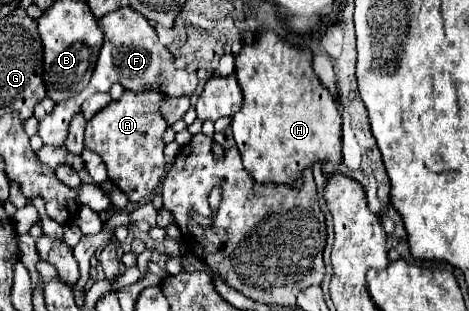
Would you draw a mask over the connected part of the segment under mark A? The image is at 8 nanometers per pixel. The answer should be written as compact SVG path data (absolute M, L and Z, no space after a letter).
M125 91L119 101L111 101L87 123L85 147L103 159L107 167L107 177L113 181L115 187L125 191L129 201L141 201L161 181L165 169L165 143L161 137L167 129L167 123L159 111L159 103L163 99L165 95L159 91Z

